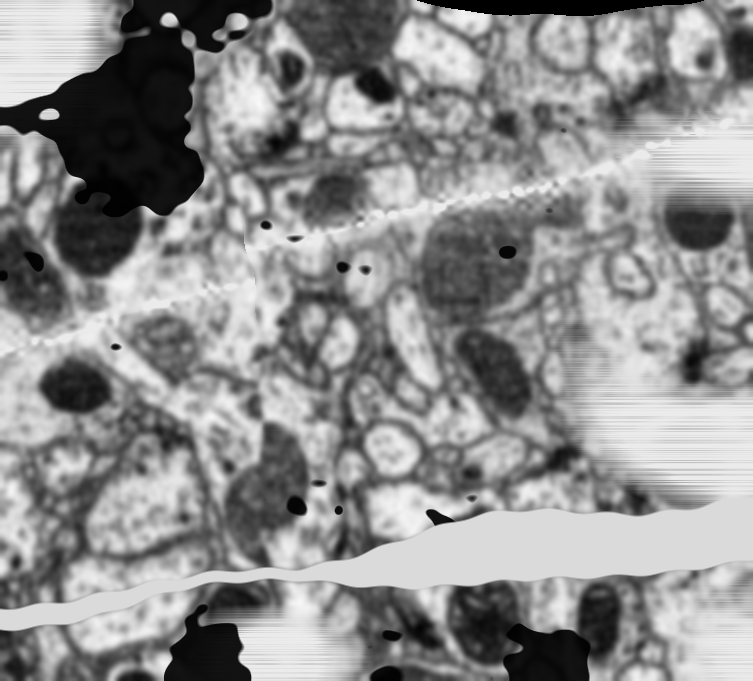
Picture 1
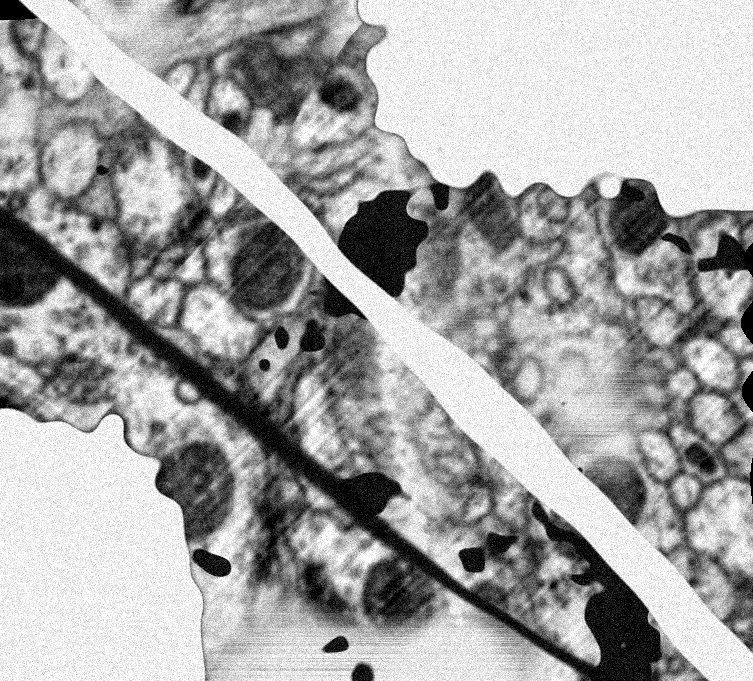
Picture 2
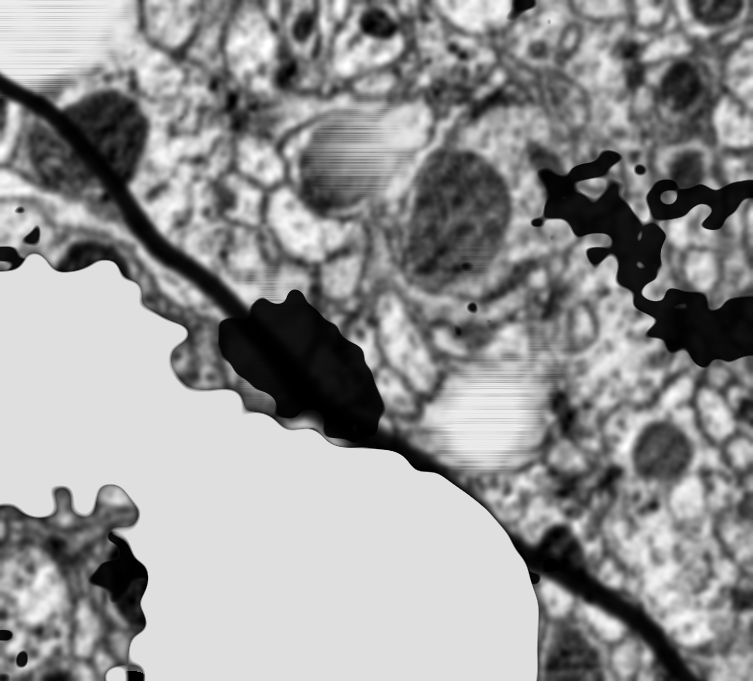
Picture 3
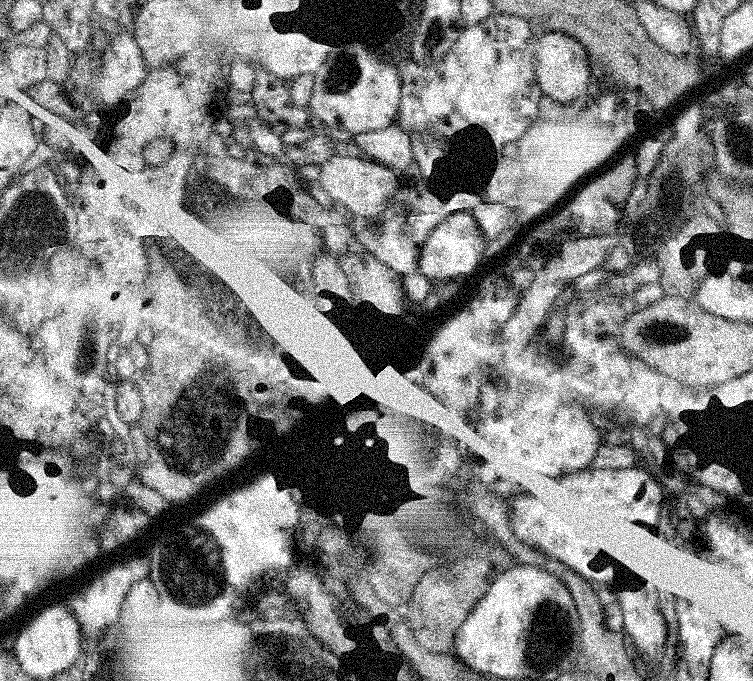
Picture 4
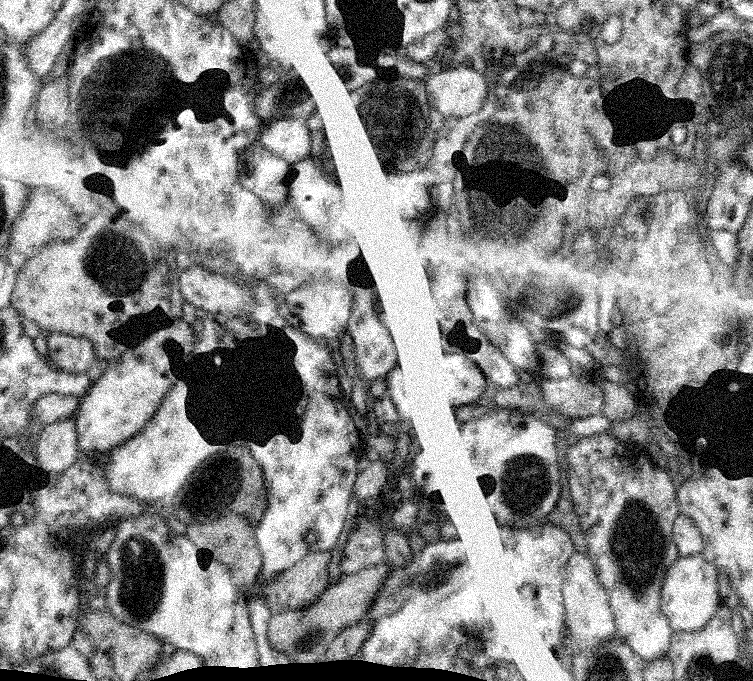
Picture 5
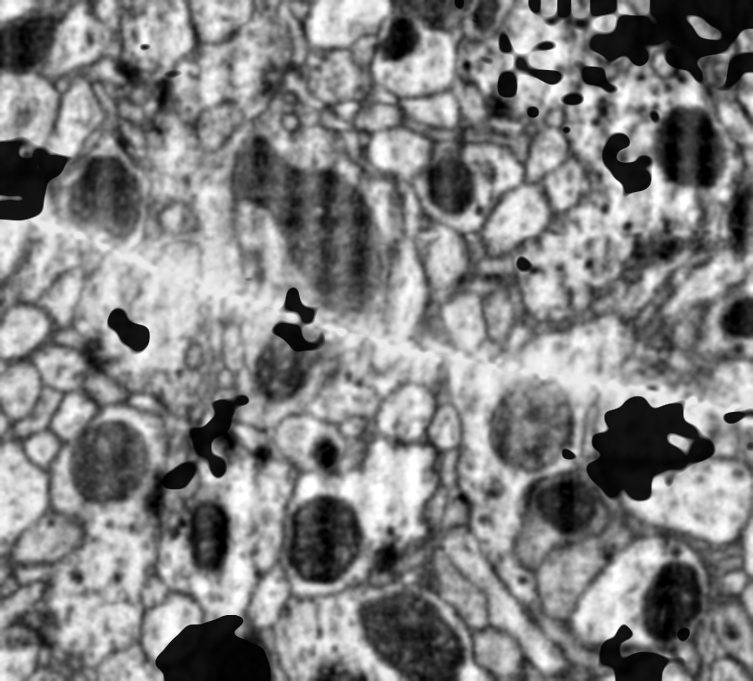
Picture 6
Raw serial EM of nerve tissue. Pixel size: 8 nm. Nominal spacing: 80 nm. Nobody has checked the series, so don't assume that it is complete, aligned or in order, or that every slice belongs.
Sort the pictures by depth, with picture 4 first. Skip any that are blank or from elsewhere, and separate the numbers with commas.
4, 6, 1, 2, 3, 5

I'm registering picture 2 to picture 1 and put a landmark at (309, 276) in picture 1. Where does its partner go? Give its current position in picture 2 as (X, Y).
(217, 354)

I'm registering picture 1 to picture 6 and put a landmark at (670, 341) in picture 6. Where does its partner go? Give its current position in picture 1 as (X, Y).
(146, 412)

